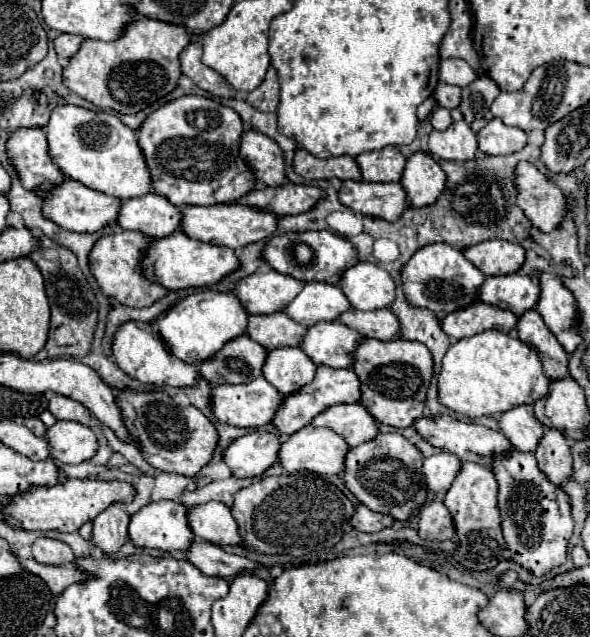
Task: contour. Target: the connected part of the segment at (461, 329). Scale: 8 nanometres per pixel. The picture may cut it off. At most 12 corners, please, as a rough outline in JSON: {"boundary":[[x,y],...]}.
{"boundary":[[476,302],[442,320],[450,340],[514,332],[518,316]]}

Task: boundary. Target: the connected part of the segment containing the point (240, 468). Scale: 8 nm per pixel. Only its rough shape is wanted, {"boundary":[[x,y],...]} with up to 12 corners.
{"boundary":[[254,430],[224,450],[236,478],[278,462],[278,436]]}

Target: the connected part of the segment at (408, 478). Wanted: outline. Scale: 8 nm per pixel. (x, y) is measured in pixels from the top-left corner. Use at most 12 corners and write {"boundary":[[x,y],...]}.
{"boundary":[[378,434],[346,454],[346,488],[408,522],[428,500],[422,452]]}

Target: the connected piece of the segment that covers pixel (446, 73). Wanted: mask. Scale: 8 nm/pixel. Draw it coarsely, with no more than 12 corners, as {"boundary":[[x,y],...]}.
{"boundary":[[462,58],[440,62],[440,82],[464,88],[476,74]]}

